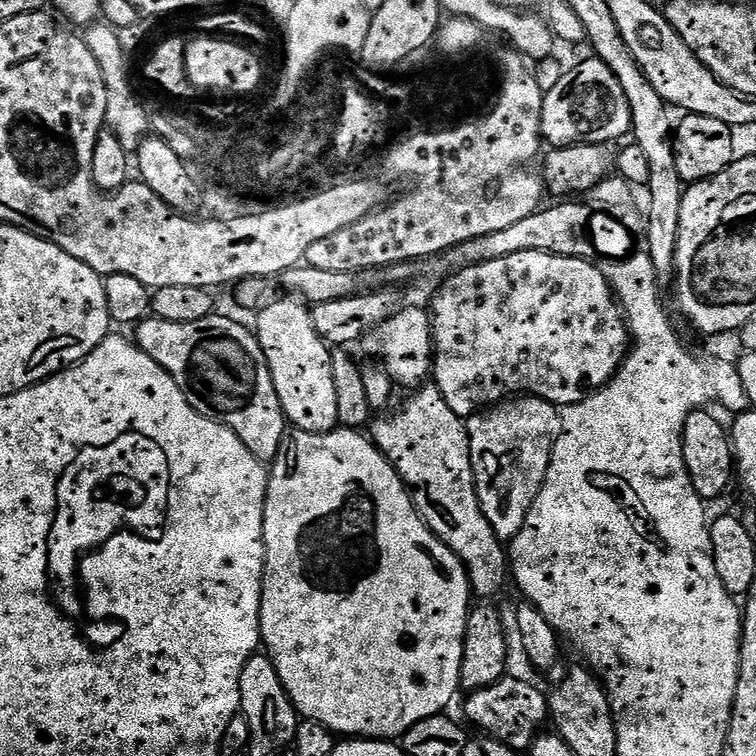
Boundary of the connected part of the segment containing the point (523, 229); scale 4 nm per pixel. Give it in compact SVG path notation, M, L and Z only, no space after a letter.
M564 200L556 206L543 207L539 212L522 218L517 225L495 234L483 235L482 238L471 239L445 253L445 260L452 266L477 264L492 261L494 258L506 257L507 254L521 253L522 250L542 249L543 252L562 254L564 257L582 257L595 259L602 256L604 260L625 259L628 254L628 238L630 232L626 228L616 230L616 224L604 213L593 210L588 202Z

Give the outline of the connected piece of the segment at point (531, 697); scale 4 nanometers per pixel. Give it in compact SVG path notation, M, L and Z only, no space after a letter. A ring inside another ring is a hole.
M506 674L490 686L477 692L467 693L468 701L464 704L465 718L463 719L469 725L472 723L474 727L481 728L485 737L506 742L506 746L524 754L536 741L536 737L541 735L543 728L540 727L544 723L546 725L549 723L548 698L543 691L540 693L530 681L519 680L518 677L512 675Z

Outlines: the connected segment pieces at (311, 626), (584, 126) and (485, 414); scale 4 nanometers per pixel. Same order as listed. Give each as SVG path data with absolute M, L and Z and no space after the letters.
M339 426L330 432L307 432L301 428L288 430L284 433L284 441L278 450L275 460L271 461L268 474L268 497L264 503L264 585L262 586L262 598L260 599L260 638L263 651L274 662L274 670L278 670L278 678L282 678L282 686L290 698L290 702L296 708L297 713L303 719L317 720L322 722L331 732L339 734L344 738L400 738L418 722L422 722L431 716L439 716L445 711L444 708L460 688L460 667L462 666L462 646L466 634L466 622L470 611L470 585L468 583L468 572L464 564L451 552L440 540L428 529L412 498L412 493L406 487L400 475L393 468L389 460L381 454L380 449L372 443L371 439L363 431Z
M601 60L582 62L577 68L569 67L564 77L544 94L542 132L545 141L557 148L571 144L606 144L623 141L632 131L630 102L618 80Z
M518 396L491 405L467 417L468 441L476 493L486 514L486 522L501 542L510 542L522 530L534 498L538 498L546 470L552 461L562 418L557 405L537 396Z

